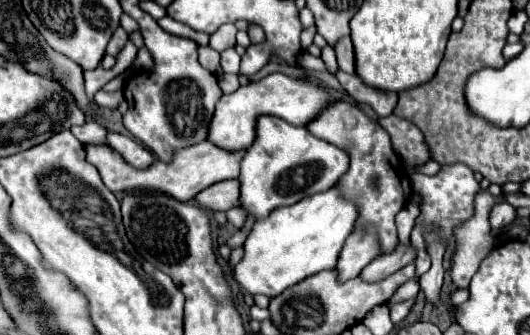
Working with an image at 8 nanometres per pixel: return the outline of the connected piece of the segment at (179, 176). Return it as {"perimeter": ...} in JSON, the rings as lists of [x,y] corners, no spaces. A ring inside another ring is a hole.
{"perimeter":[[[202,141],[198,145],[180,149],[174,155],[172,163],[164,163],[164,161],[156,159],[154,165],[150,165],[148,169],[134,169],[132,165],[128,165],[124,161],[124,157],[120,153],[116,153],[108,145],[86,145],[86,153],[88,153],[88,161],[96,165],[104,185],[112,193],[124,193],[124,191],[132,191],[132,189],[152,189],[152,191],[166,193],[178,201],[192,201],[198,195],[198,191],[210,187],[212,183],[218,183],[224,179],[236,179],[240,173],[240,161],[246,151],[230,153],[230,151],[216,147],[210,141]]]}

